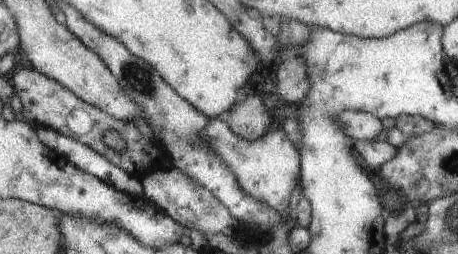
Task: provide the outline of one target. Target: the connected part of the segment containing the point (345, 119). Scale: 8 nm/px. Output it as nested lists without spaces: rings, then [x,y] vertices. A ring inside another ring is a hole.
[[[353,110],[344,111],[339,115],[339,125],[350,139],[361,141],[373,141],[384,128],[382,121],[374,115]]]

